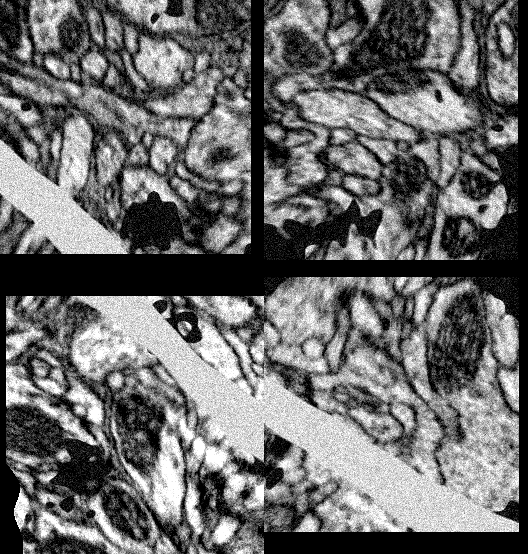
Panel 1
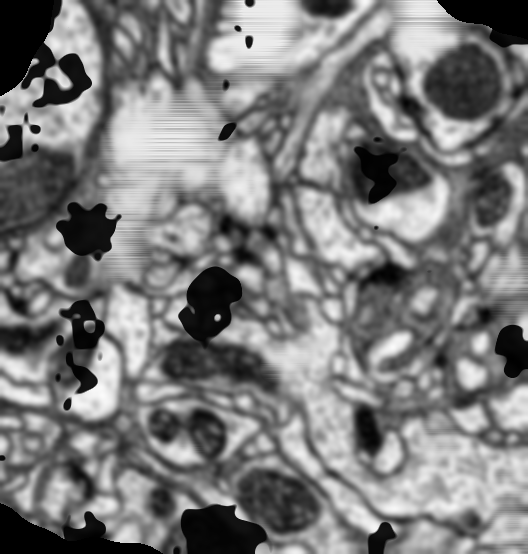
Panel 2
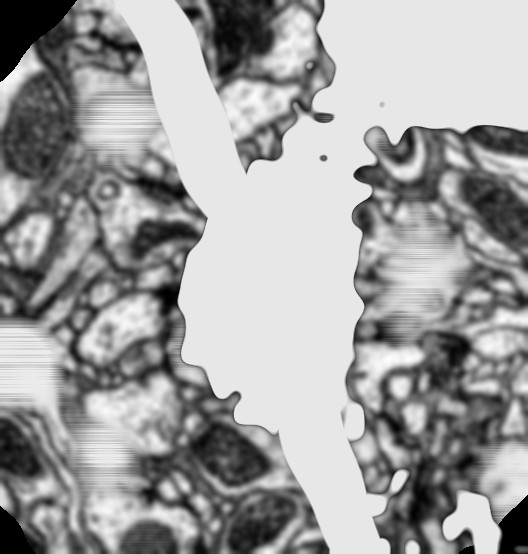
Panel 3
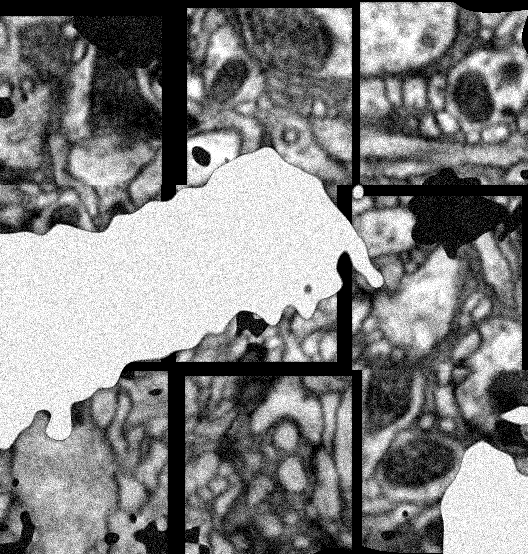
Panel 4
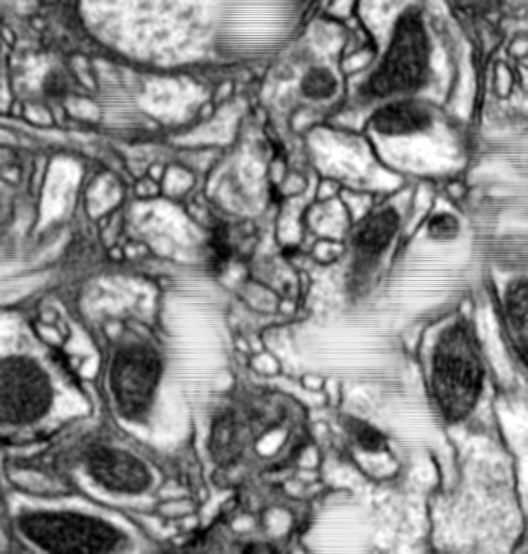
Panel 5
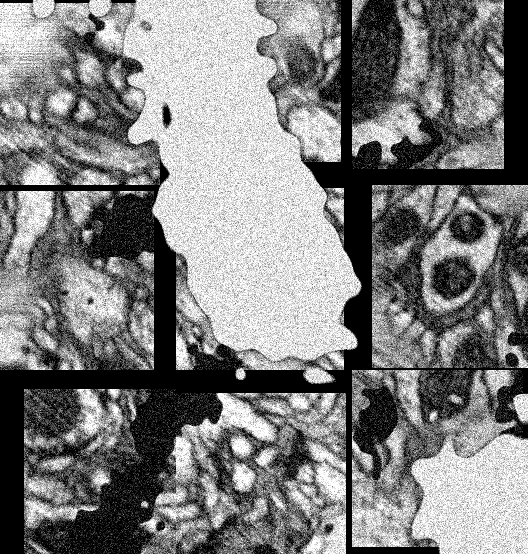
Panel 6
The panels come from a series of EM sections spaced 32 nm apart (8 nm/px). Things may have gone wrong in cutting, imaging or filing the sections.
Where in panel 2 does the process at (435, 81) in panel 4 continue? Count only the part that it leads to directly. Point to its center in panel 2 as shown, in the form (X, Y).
(126, 18)

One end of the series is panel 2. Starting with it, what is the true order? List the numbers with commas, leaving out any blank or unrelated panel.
2, 5, 1, 6, 3, 4

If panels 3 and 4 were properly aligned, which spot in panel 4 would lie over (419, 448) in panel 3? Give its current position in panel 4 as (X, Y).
(304, 504)

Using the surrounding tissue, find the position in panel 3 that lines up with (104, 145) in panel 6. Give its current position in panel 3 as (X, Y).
(38, 314)

